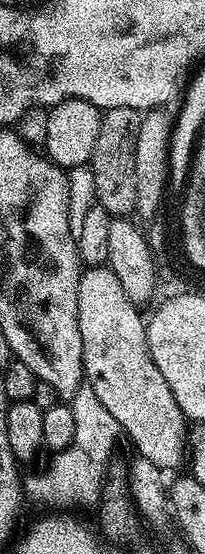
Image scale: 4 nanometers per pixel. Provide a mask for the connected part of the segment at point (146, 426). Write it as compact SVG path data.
M110 267L82 270L79 281L79 337L83 337L84 382L94 389L100 404L115 417L124 438L133 442L138 456L169 473L187 459L187 420L179 409L159 365L151 357L147 323L119 285Z

